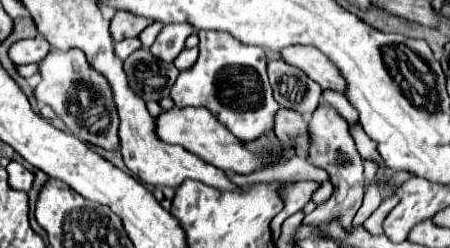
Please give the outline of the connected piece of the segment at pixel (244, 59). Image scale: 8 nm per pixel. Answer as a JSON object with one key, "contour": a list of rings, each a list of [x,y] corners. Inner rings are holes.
{"contour":[[[200,31],[200,57],[190,71],[182,71],[170,97],[176,107],[206,107],[218,115],[238,139],[252,141],[274,131],[274,115],[280,109],[272,97],[266,73],[266,53],[262,47],[244,45],[226,31]]]}

